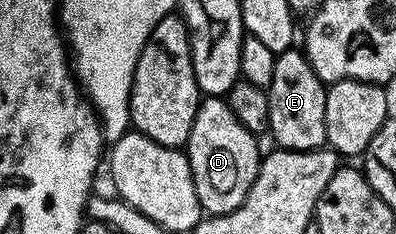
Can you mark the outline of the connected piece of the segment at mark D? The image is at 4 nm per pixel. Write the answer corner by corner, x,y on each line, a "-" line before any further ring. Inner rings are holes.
207,97
200,102
185,154
191,162
199,206
208,216
229,213
245,201
261,162
261,150
255,141
256,136
234,115
226,98

